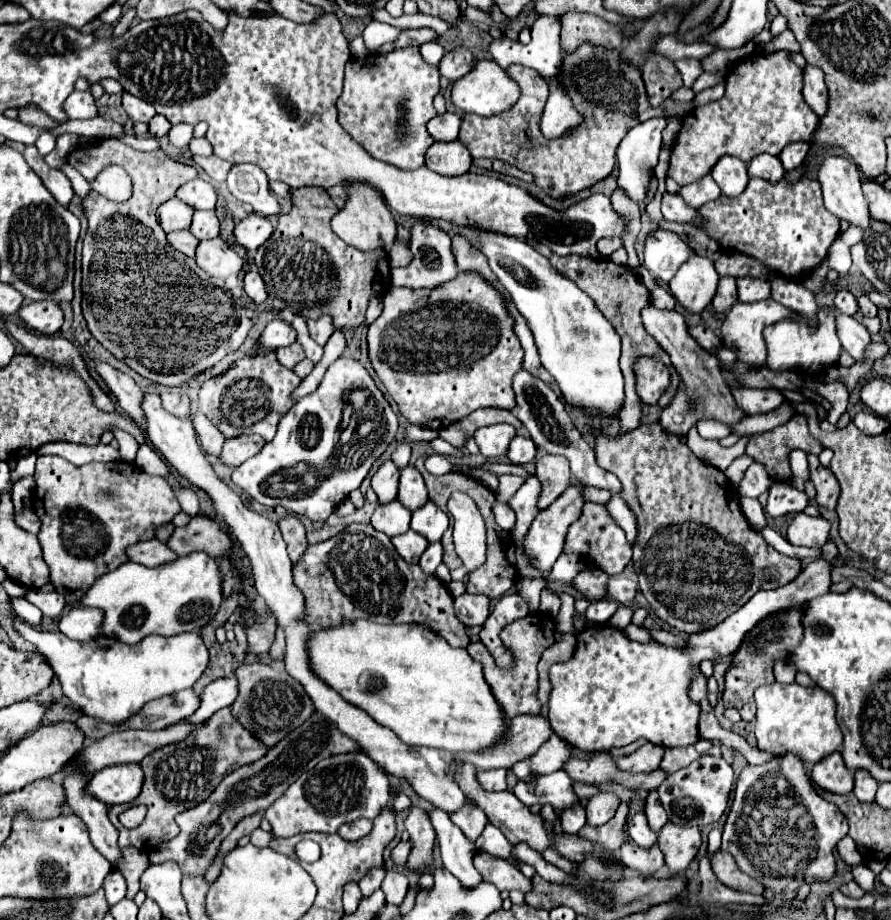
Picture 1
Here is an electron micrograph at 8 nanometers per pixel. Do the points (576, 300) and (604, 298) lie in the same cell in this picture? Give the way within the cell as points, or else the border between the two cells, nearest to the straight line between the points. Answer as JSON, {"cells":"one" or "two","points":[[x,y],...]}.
{"cells":"two","points":[[555,267],[562,275],[572,279],[588,297],[592,298],[596,307],[612,323],[619,335]]}

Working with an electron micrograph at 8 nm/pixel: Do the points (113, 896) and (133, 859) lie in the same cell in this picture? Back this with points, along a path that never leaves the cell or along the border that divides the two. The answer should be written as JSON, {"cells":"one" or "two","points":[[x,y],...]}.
{"cells":"two","points":[[117,869],[118,871],[120,871],[120,873],[122,873],[124,879],[126,879],[126,883],[128,886],[126,897]]}

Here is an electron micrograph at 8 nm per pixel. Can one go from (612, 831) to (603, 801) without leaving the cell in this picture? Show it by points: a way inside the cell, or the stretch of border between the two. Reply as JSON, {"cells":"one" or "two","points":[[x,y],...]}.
{"cells":"two","points":[[587,824],[592,827],[600,827],[600,825],[608,823],[616,814],[621,801]]}

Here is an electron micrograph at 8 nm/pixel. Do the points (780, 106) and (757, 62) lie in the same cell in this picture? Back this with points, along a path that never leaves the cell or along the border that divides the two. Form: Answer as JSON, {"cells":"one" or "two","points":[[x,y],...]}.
{"cells":"one","points":[[789,87]]}

